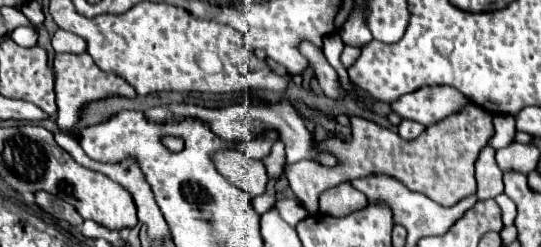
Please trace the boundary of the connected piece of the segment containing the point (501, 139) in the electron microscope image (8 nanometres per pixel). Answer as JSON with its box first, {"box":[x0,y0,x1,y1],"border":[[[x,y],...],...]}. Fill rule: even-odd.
{"box":[490,115,516,149],"border":[[[494,115],[494,137],[490,139],[490,147],[502,149],[514,141],[516,127],[514,127],[514,117],[506,115]]]}

